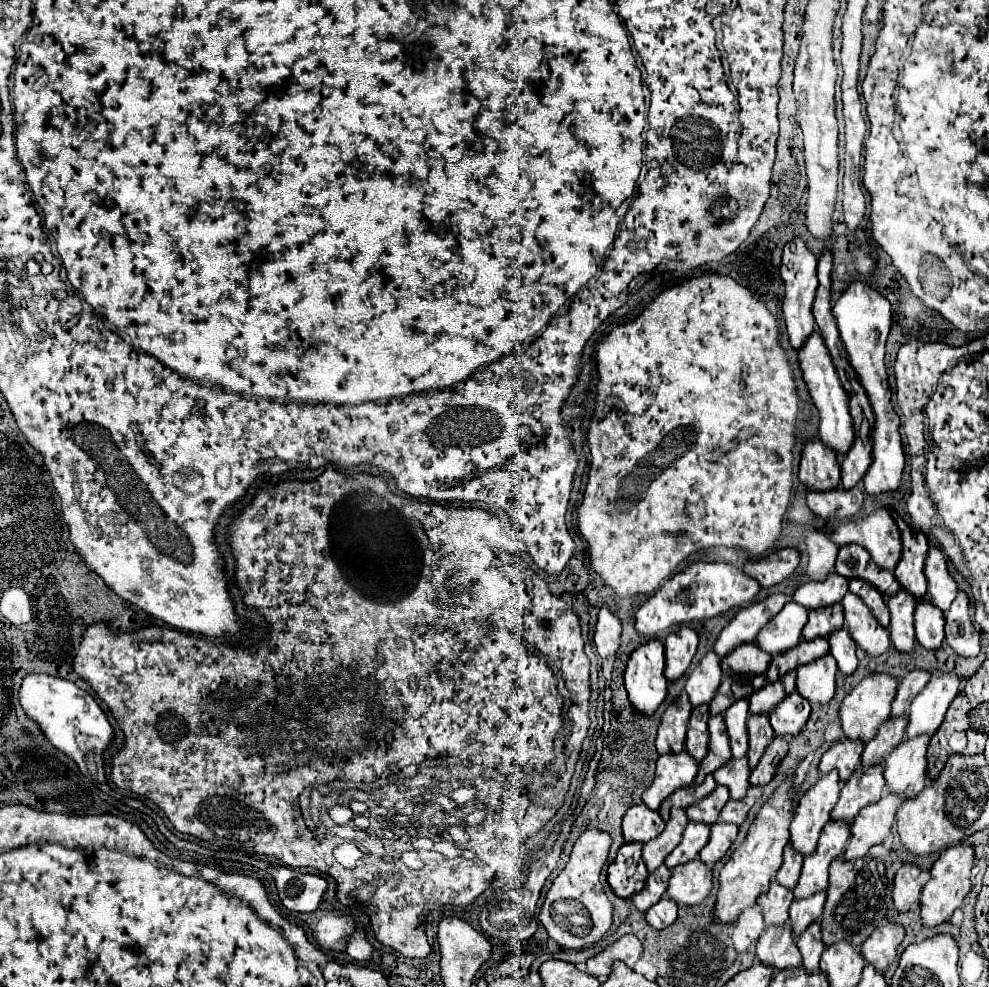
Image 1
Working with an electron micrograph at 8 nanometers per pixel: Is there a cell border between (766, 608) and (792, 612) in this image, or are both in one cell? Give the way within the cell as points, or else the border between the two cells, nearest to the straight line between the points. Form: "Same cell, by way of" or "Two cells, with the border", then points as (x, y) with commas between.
Two cells, with the border (755, 642), (757, 633), (781, 611), (785, 603), (792, 600)

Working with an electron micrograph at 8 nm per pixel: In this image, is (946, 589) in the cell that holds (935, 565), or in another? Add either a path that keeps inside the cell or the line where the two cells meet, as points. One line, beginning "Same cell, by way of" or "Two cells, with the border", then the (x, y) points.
Same cell, by way of (937, 576)

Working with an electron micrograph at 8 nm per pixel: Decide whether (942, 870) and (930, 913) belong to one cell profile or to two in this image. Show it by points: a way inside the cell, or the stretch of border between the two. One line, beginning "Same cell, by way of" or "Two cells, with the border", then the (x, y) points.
Same cell, by way of (941, 892)

